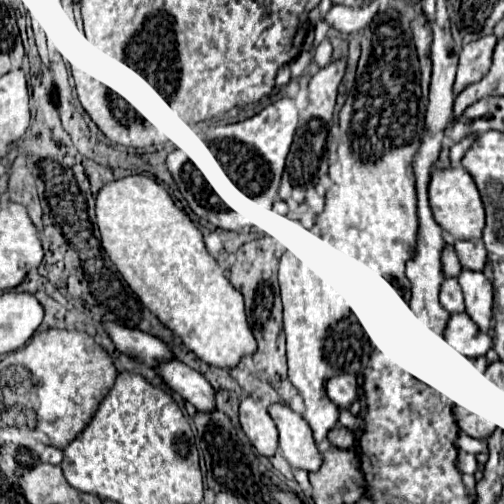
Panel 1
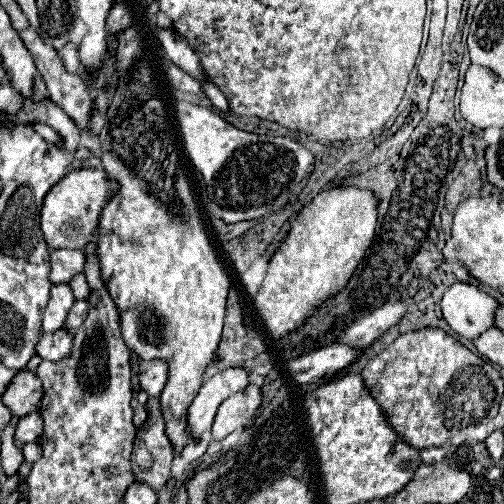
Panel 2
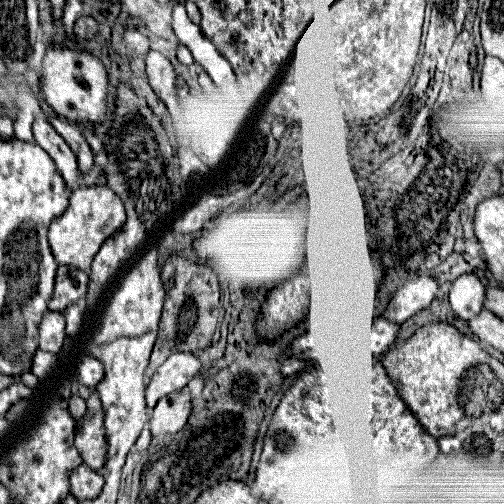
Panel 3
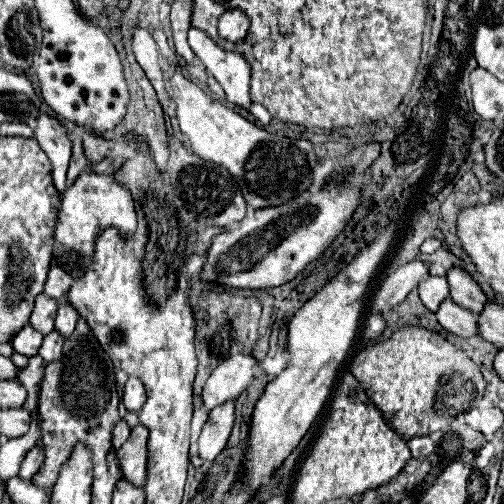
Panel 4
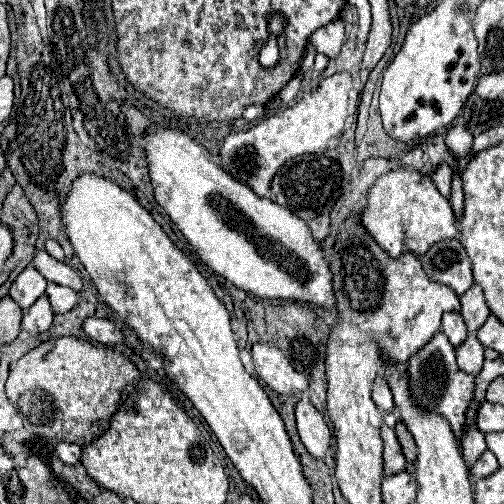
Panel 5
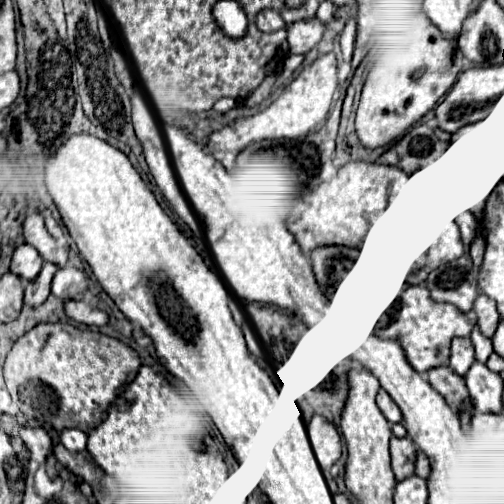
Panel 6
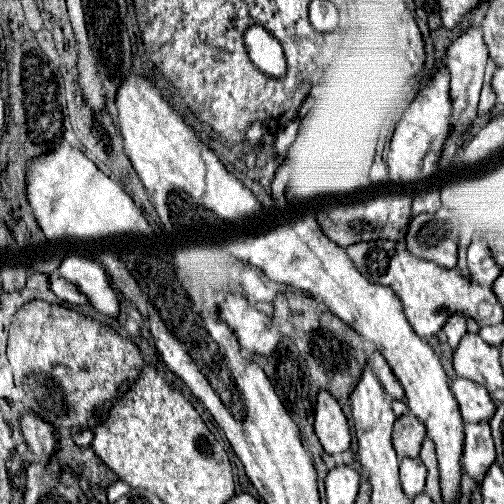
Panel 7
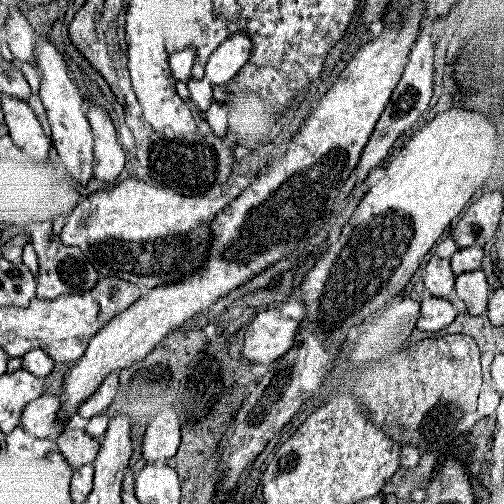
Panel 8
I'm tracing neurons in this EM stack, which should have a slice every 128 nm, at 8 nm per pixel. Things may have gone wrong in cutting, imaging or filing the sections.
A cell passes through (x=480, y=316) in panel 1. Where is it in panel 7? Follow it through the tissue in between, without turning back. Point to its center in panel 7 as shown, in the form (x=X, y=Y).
(x=480, y=266)

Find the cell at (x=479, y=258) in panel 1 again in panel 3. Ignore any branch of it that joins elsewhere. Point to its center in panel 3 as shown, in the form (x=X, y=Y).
(x=72, y=285)

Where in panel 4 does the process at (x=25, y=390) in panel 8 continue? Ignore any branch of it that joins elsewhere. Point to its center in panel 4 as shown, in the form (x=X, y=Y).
(x=51, y=349)

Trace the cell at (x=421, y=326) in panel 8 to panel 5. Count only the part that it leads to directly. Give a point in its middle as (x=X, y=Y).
(x=104, y=332)

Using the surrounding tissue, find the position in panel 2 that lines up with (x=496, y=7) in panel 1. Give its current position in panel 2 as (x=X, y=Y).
(x=39, y=8)

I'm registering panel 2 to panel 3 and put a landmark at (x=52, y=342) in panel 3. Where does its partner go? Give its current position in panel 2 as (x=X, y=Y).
(x=51, y=316)

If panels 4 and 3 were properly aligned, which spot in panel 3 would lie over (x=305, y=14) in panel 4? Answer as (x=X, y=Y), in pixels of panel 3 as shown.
(x=296, y=22)

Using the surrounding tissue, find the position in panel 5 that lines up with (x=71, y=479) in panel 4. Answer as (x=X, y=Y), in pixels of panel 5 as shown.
(x=442, y=476)

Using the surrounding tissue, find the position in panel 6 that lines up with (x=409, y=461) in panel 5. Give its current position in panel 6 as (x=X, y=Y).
(x=411, y=470)

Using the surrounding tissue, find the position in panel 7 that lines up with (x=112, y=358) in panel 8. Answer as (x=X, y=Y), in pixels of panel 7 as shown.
(x=384, y=331)

